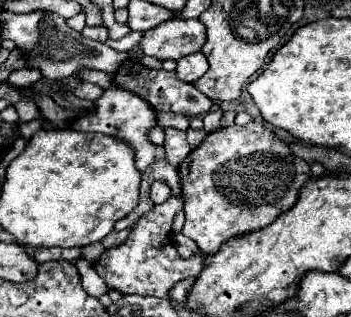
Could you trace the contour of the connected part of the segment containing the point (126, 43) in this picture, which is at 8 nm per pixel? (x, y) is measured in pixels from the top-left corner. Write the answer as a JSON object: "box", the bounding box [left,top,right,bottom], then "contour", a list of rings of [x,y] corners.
{"box":[105,31,143,51],"contour":[[[131,31],[131,33],[127,33],[123,39],[107,39],[105,44],[115,49],[115,51],[131,51],[135,45],[141,43],[141,39],[143,39],[143,33]]]}

